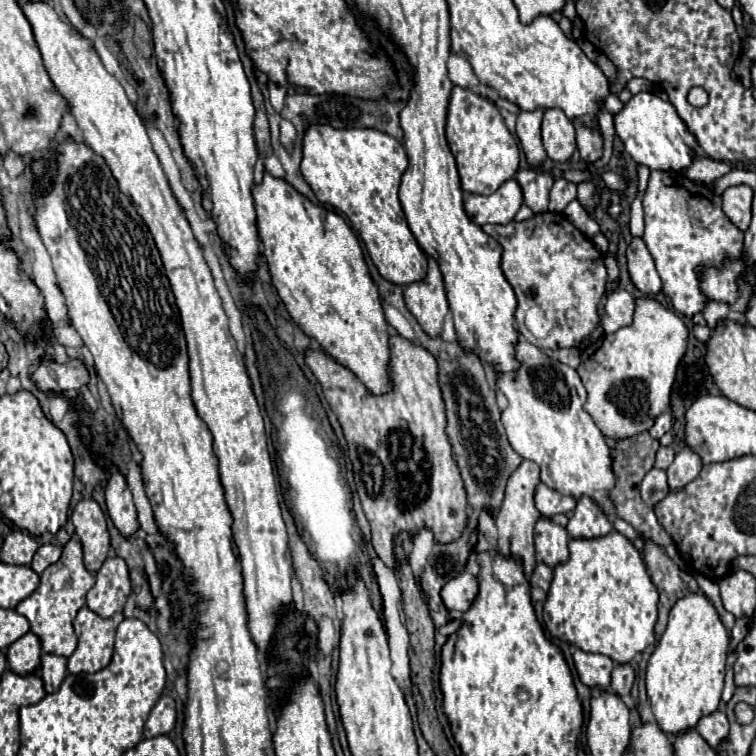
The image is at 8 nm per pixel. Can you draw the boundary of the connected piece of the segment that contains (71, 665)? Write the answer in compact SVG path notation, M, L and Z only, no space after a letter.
M82 607L74 619L78 647L68 657L68 671L96 673L104 669L112 659L116 628L123 619L121 612L113 618L103 619L88 607Z

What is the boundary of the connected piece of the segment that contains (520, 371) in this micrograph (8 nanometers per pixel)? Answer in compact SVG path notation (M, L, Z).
M520 337L514 349L520 367L512 373L496 375L498 393L508 401L502 409L502 425L512 449L520 457L538 463L542 481L548 487L576 499L588 495L606 515L614 515L614 503L608 497L608 491L616 483L610 447L592 417L584 411L586 389L576 369L552 359L524 337Z

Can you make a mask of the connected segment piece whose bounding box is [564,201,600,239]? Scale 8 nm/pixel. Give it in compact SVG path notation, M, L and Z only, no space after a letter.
M578 201L568 203L568 207L564 209L564 215L566 215L568 221L570 221L574 227L578 227L586 237L592 239L596 233L600 233L598 223L584 211L584 207L582 207Z

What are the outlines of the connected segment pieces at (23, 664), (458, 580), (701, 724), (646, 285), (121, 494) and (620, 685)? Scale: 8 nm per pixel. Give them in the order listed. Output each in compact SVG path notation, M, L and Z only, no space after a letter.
M30 631L18 641L14 641L6 651L8 665L18 675L36 673L40 669L40 655L42 655L40 639Z
M466 569L458 577L452 577L440 589L440 597L442 597L442 603L446 605L446 609L458 611L458 613L464 613L472 605L476 593L478 593L478 581Z
M722 711L710 713L708 717L700 717L696 723L696 731L706 739L710 747L718 747L718 743L728 735L728 719Z
M632 237L630 245L626 249L626 257L628 257L630 277L642 293L656 295L658 291L662 291L662 281L656 273L652 255L648 253L648 247L644 245L642 237Z
M112 467L110 481L106 487L106 505L114 525L124 535L134 535L138 529L138 513L132 501L132 493L126 485L126 479Z
M630 663L616 665L614 671L612 671L610 689L614 693L618 693L620 697L628 697L630 695L630 689L632 689L632 683L634 683L634 669L630 667Z

